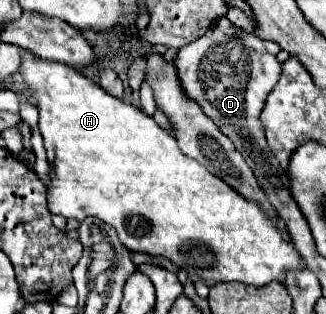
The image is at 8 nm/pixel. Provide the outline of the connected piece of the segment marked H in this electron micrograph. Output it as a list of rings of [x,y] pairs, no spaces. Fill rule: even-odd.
[[[21,51],[19,71],[39,105],[39,129],[49,163],[47,209],[53,215],[79,221],[85,217],[99,217],[117,231],[121,245],[129,251],[167,257],[193,279],[241,281],[261,287],[269,281],[283,281],[287,271],[297,269],[301,261],[299,253],[291,241],[283,239],[283,233],[265,217],[261,207],[239,197],[225,181],[181,153],[177,139],[139,107],[105,93],[105,89],[77,69],[43,61],[29,51]]]

